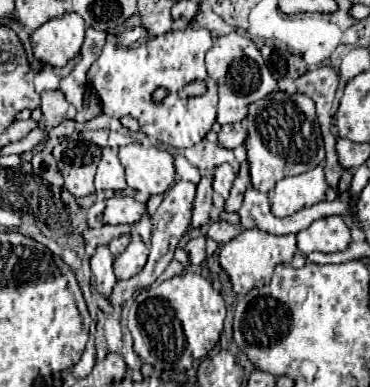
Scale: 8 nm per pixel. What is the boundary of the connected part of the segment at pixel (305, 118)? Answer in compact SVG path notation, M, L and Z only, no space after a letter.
M277 90L253 102L249 106L245 124L247 124L245 148L247 148L251 186L263 194L269 194L277 180L313 170L325 160L325 148L321 128L315 116L315 104L309 96L301 92L287 94Z

